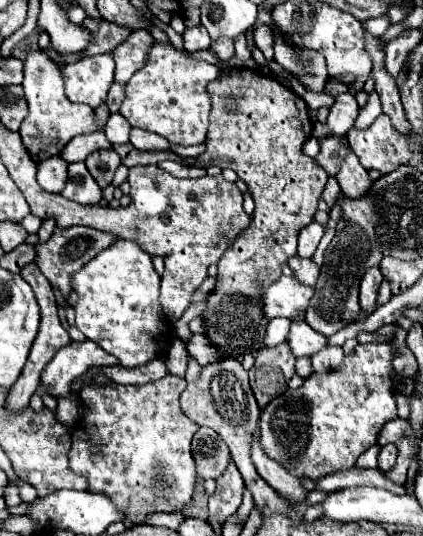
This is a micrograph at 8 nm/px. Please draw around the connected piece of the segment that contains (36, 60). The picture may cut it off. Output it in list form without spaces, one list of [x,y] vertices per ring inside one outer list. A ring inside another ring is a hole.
[[[35,50],[29,52],[25,60],[25,98],[29,104],[29,116],[23,120],[19,134],[23,140],[23,146],[27,148],[31,160],[35,164],[61,154],[61,150],[67,146],[67,142],[79,134],[93,134],[99,132],[101,128],[97,126],[95,112],[93,108],[85,104],[73,104],[65,98],[65,88],[63,88],[63,76],[61,76],[61,66],[53,62],[45,52]],[[53,144],[53,150],[51,150]]]

